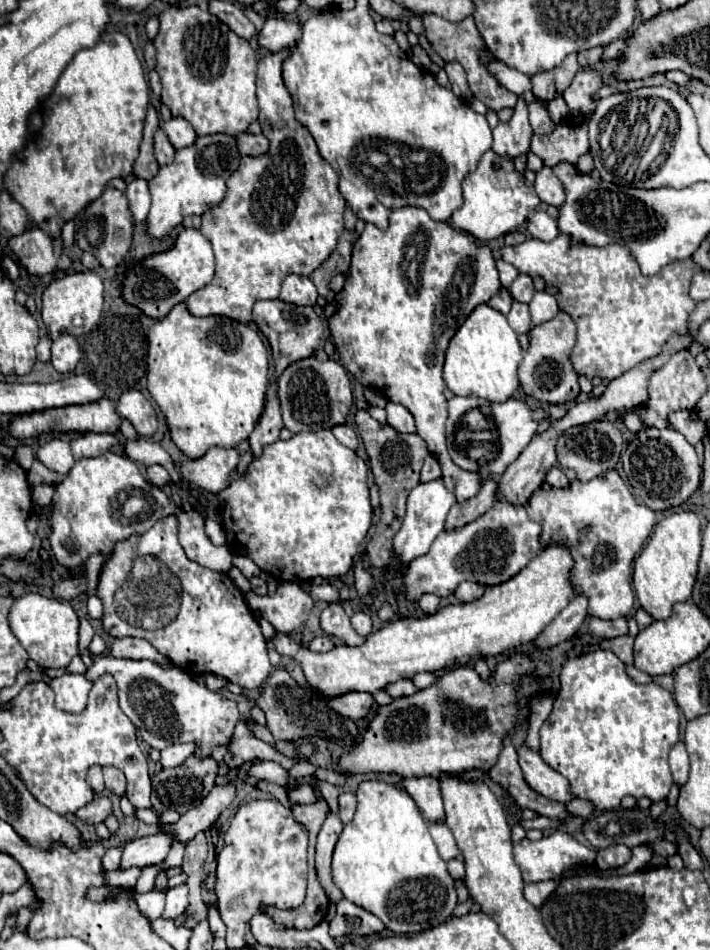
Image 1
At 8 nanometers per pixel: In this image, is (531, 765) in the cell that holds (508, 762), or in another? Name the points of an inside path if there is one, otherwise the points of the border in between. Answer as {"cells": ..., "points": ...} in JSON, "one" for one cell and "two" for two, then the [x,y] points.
{"cells":"two","points":[[517,751],[518,763],[522,768],[526,783],[538,795],[542,795],[542,797],[546,797],[550,801],[565,804]]}

